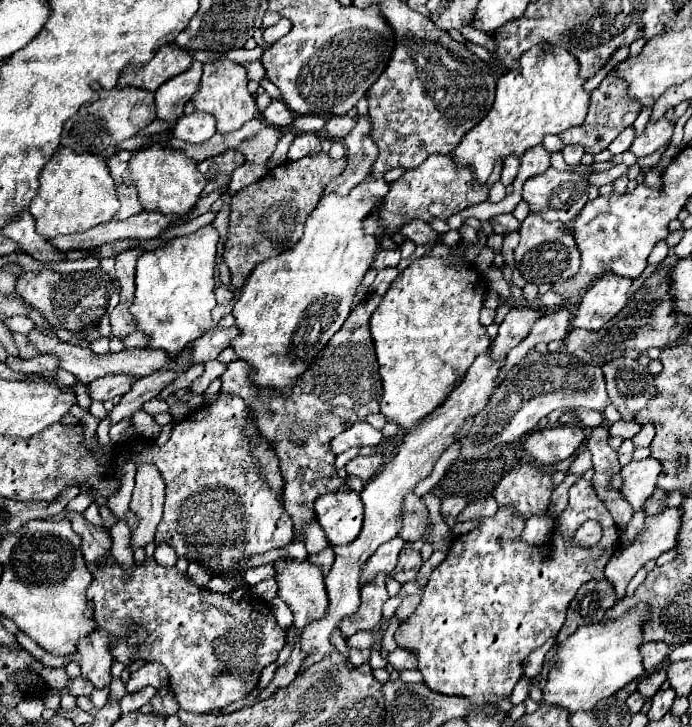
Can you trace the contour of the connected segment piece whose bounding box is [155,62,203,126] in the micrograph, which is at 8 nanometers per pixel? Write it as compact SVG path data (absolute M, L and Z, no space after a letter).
M193 62L193 66L187 72L173 76L171 80L167 80L157 88L155 92L157 120L163 120L171 126L177 122L177 118L183 114L187 100L191 100L191 96L199 88L201 74L203 74L201 66L203 66L201 62Z

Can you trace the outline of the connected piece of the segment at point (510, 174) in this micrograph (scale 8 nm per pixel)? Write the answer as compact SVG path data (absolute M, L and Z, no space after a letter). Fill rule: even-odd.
M511 154L511 156L507 156L507 158L503 160L501 182L503 182L505 186L509 186L509 184L515 180L517 172L519 172L519 156L517 156L517 154Z

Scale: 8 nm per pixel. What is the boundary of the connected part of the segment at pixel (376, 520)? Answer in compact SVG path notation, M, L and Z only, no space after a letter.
M485 354L477 356L475 362L469 366L465 378L461 380L461 384L447 396L447 400L431 414L427 414L415 428L411 428L411 432L407 432L403 436L403 442L399 446L399 452L397 456L385 464L377 476L373 476L363 492L361 492L361 500L365 504L365 518L363 518L363 528L357 536L357 540L353 540L351 544L345 544L345 546L333 546L335 550L335 562L329 570L329 574L325 576L325 588L327 588L327 594L329 594L329 606L327 606L327 612L323 618L319 620L311 620L303 632L301 632L301 650L307 654L301 668L299 668L299 674L303 674L309 666L321 662L325 656L329 656L335 646L331 644L331 632L335 628L339 628L341 620L347 618L347 616L355 616L355 612L359 610L361 606L361 600L359 600L359 572L363 568L363 564L367 562L369 556L373 556L373 552L383 546L385 542L389 542L391 538L397 536L397 530L399 530L399 500L407 494L407 492L413 492L415 484L423 478L427 478L437 462L437 458L441 456L441 452L453 444L453 434L459 430L459 424L463 424L463 420L467 416L473 416L477 412L481 412L489 400L489 396L493 394L491 392L491 384L495 380L495 372L499 372L499 368L503 366L503 360L491 364L491 358Z

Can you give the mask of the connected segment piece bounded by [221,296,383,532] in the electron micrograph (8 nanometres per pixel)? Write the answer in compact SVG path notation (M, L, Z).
M371 296L349 314L343 328L329 340L327 348L315 356L311 368L303 374L299 388L295 388L293 396L287 396L287 400L277 396L277 392L259 392L259 388L251 384L247 376L249 368L243 360L227 364L227 370L221 376L221 392L235 394L245 400L245 406L255 416L257 428L267 438L269 446L281 462L281 474L285 480L283 504L293 518L295 532L299 532L307 516L315 516L313 502L319 496L339 488L349 488L345 480L337 476L336 456L329 453L331 438L355 422L363 422L371 412L379 412L383 386L377 370L373 338L369 334L369 318L379 302L381 296Z

